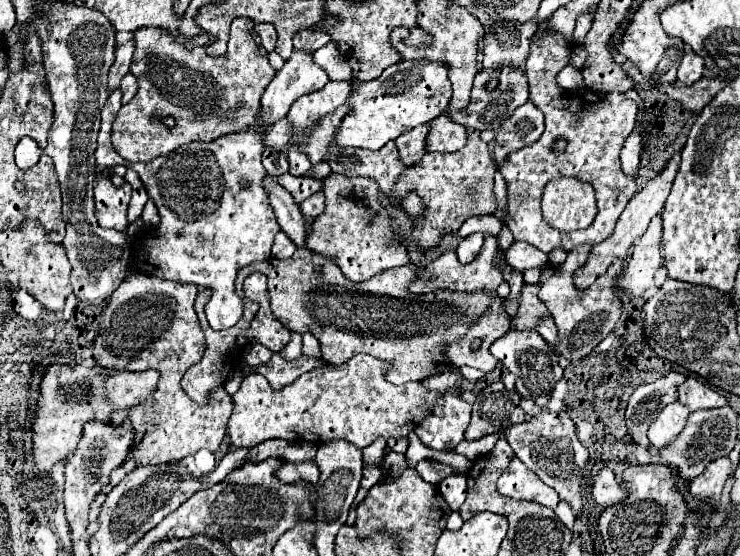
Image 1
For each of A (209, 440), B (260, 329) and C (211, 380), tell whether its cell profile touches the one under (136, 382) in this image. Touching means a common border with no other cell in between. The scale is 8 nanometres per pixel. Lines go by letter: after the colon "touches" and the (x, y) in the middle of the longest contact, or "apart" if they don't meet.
A: touches (132, 371)
B: apart
C: apart

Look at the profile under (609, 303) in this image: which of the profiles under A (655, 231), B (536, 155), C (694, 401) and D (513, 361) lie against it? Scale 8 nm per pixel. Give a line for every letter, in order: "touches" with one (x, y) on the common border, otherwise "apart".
A: touches (617, 278)
B: touches (580, 245)
C: apart
D: touches (555, 352)

